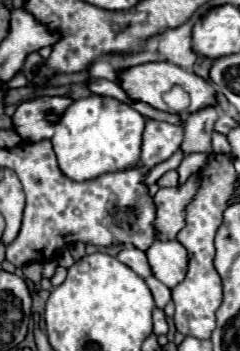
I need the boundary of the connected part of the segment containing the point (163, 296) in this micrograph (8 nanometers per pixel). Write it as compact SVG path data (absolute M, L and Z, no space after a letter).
M147 277L145 283L149 285L149 289L151 289L151 293L153 293L155 305L157 305L159 309L163 309L163 307L171 301L171 289L169 289L167 285L163 285L163 283L161 283L159 279L155 279L155 277Z

